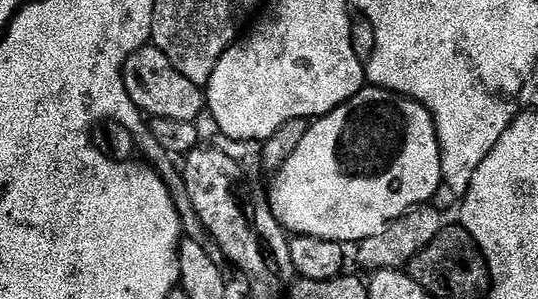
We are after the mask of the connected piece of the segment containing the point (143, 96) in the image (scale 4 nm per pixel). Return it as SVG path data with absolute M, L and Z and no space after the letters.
M144 46L136 50L127 59L127 65L123 68L123 81L136 109L140 113L148 112L148 117L178 118L181 122L189 122L198 121L199 115L204 115L204 89L198 84L189 82L189 78L185 78L181 70L177 70L177 66L160 48Z

